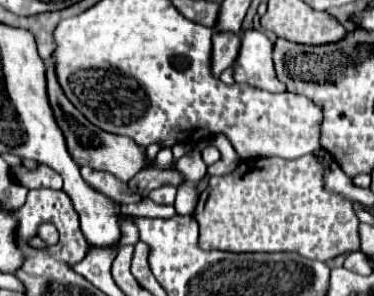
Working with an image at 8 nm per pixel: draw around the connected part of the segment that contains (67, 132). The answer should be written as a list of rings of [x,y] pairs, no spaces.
[[[53,65],[47,69],[47,93],[49,93],[49,103],[53,107],[55,119],[67,139],[67,147],[69,153],[73,157],[73,161],[77,165],[89,165],[93,169],[101,169],[101,171],[109,171],[113,173],[117,179],[121,179],[123,183],[127,183],[129,179],[133,179],[139,171],[147,169],[147,167],[155,167],[155,159],[147,159],[145,147],[139,147],[133,139],[127,139],[123,135],[115,135],[115,133],[105,133],[99,127],[95,127],[93,123],[89,123],[63,95],[55,73],[53,73]]]

